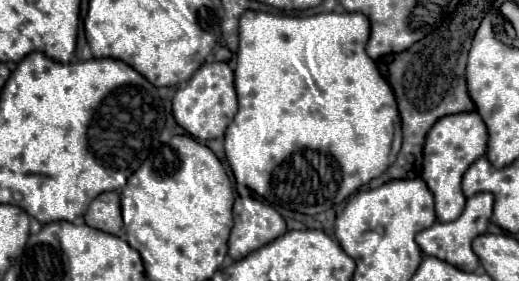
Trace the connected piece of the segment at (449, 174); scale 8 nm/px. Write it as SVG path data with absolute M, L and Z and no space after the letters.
M476 111L446 115L430 129L424 145L422 179L426 181L428 189L434 193L438 221L454 221L460 217L466 203L466 197L460 187L462 175L478 157L486 153L486 143L488 143L486 125Z

